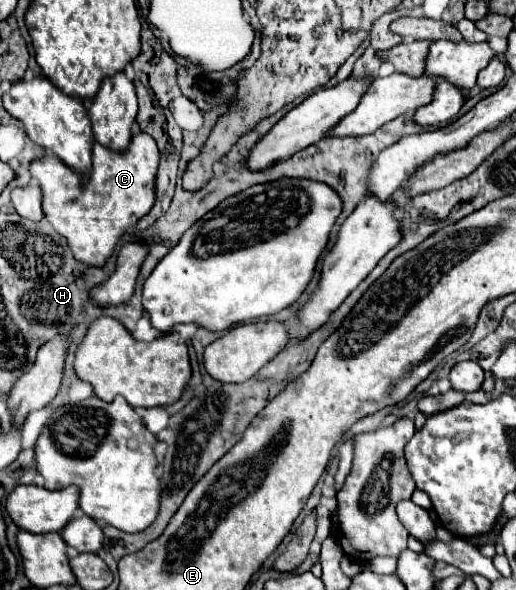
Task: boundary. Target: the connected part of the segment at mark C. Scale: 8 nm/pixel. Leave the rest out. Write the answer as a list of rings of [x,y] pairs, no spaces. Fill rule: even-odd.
[[[135,133],[131,139],[131,145],[125,153],[113,153],[99,143],[93,145],[93,171],[89,177],[77,175],[67,165],[57,161],[57,157],[47,155],[39,161],[31,163],[31,175],[37,179],[43,191],[43,213],[45,219],[53,225],[57,233],[61,233],[67,239],[67,245],[73,253],[73,257],[89,267],[103,267],[107,259],[113,255],[115,245],[123,237],[123,233],[133,227],[141,217],[145,217],[153,203],[155,203],[155,175],[159,167],[159,149],[147,133]]]

